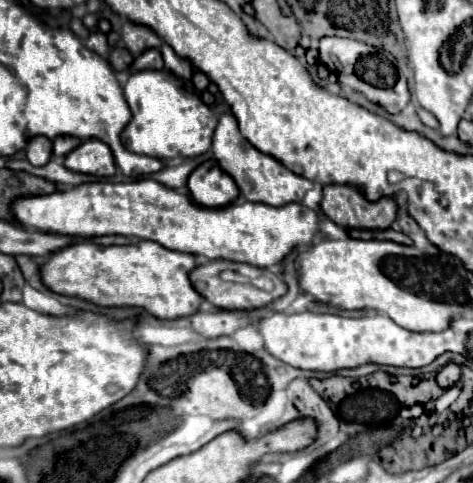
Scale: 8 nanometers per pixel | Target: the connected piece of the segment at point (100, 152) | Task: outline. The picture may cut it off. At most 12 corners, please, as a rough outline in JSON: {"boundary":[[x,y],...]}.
{"boundary":[[83,141],[65,157],[77,173],[111,177],[115,161],[109,145]]}

